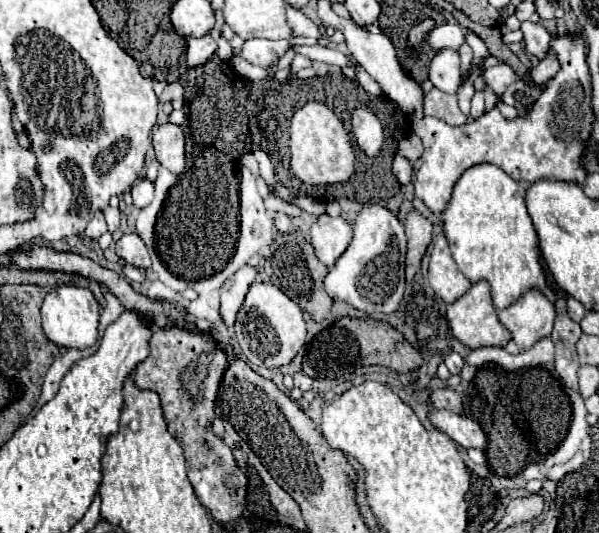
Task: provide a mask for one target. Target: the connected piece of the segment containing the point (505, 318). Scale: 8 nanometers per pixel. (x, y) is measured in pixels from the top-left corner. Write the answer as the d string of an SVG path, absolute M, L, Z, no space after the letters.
M539 289L525 291L513 305L499 311L499 321L511 331L519 349L529 349L547 337L553 331L555 317L553 303Z

